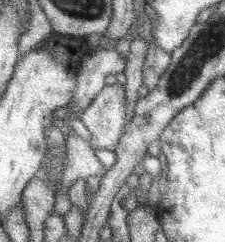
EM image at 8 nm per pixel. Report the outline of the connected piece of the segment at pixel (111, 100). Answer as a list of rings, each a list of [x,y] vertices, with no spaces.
[[[108,85],[82,114],[83,124],[92,134],[93,149],[115,151],[127,127],[128,98],[124,85]]]

